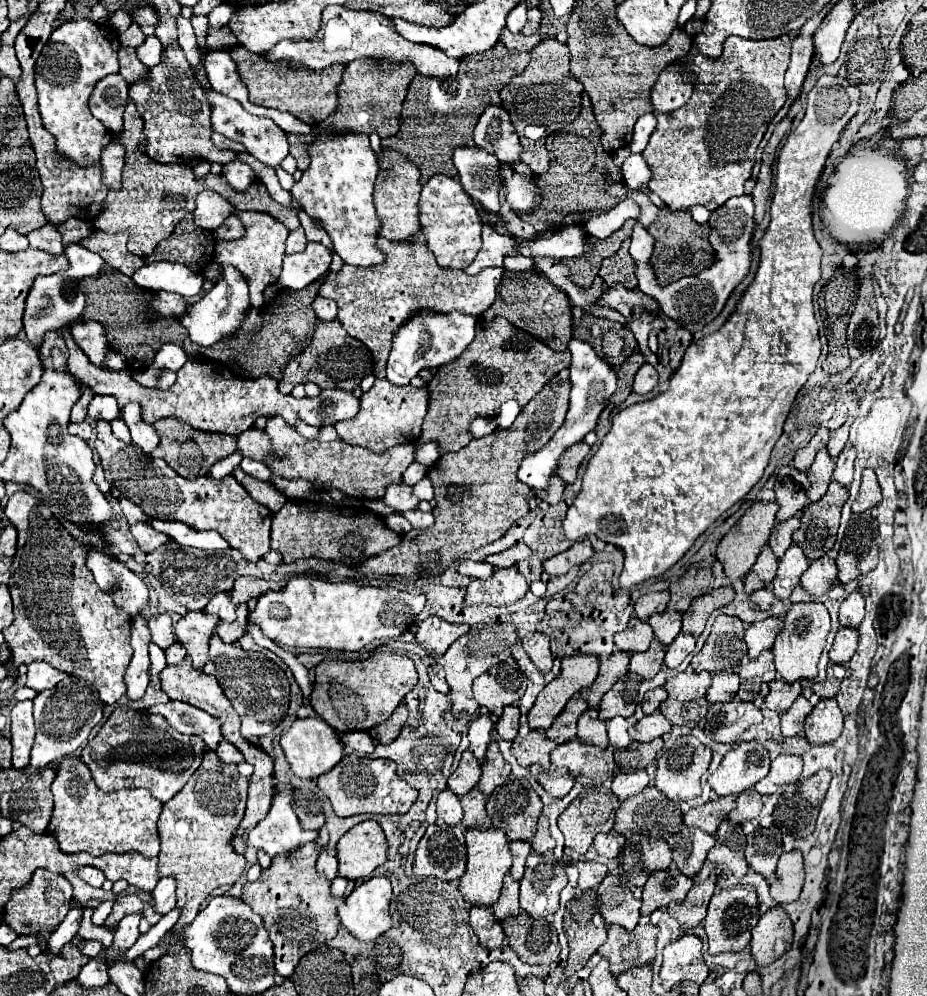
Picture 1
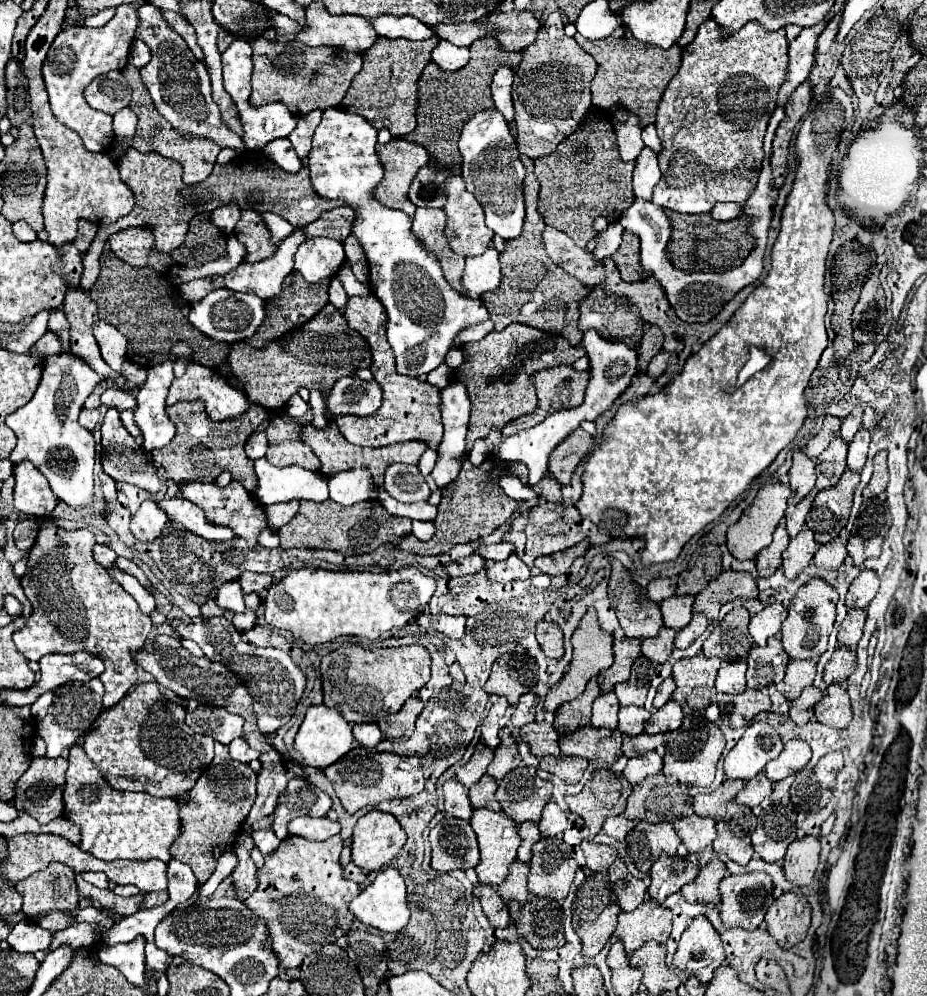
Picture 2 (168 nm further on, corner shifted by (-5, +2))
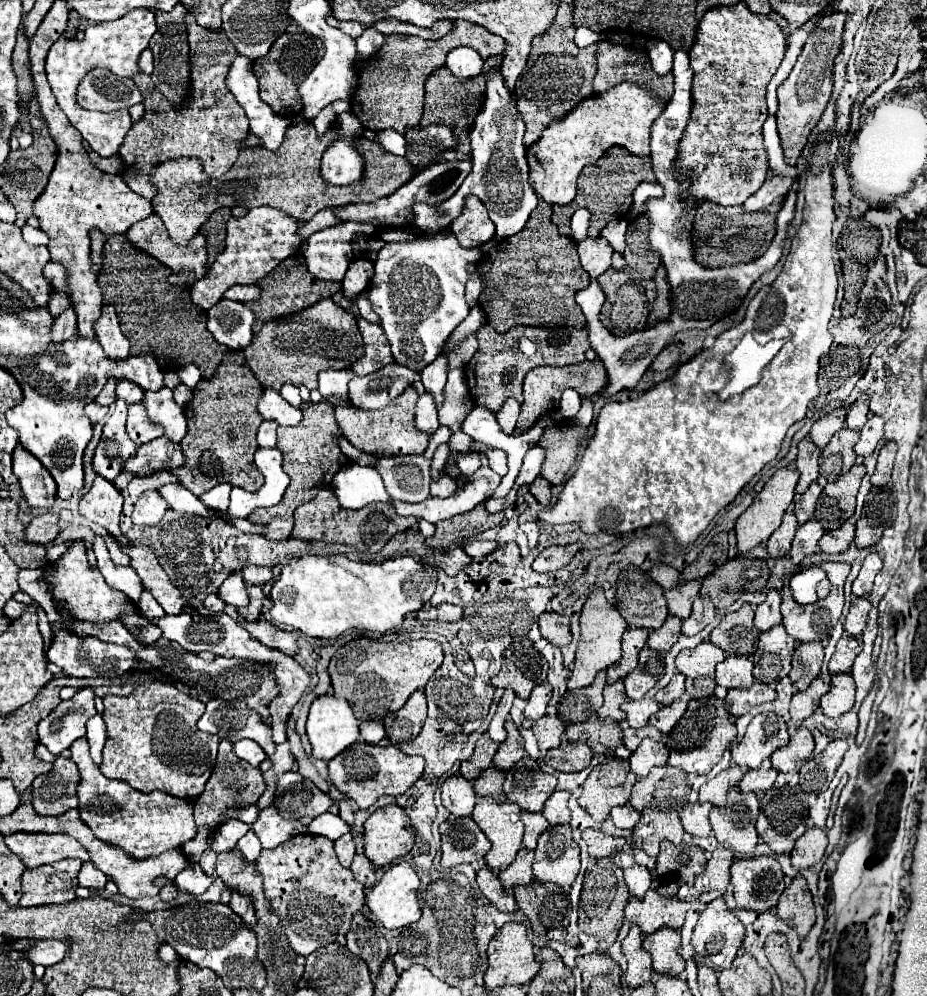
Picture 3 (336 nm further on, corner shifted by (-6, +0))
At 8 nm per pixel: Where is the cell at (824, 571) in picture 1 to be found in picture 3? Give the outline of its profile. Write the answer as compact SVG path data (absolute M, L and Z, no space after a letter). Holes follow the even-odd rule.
M844 522L838 530L824 534L824 538L820 540L820 550L826 554L840 554L840 552L848 550L852 540L854 540L854 524Z

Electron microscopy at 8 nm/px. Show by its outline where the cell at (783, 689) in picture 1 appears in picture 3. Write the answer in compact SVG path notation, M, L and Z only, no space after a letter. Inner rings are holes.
M802 642L796 646L792 656L790 678L798 690L810 686L810 682L820 674L824 660L824 646L820 642Z

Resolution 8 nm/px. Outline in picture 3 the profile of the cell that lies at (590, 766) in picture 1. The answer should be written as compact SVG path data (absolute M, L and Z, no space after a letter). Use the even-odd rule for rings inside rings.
M592 716L586 722L570 724L566 728L568 740L578 740L582 734L588 734L588 746L592 752L614 752L622 744L622 728L612 718L598 718Z

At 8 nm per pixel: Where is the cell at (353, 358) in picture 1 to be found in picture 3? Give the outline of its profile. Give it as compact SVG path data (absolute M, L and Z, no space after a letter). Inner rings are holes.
M324 298L300 312L268 320L254 336L252 344L244 348L244 354L262 388L280 390L282 384L294 384L314 390L320 370L346 368L350 362L364 356L364 344L354 314L336 306L330 298Z

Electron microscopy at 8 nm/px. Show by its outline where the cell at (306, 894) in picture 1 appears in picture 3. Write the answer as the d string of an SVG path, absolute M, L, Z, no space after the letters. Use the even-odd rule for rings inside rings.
M300 834L274 850L262 850L256 870L264 878L264 894L272 904L272 912L280 916L290 946L298 956L308 956L320 946L336 942L340 934L348 932L354 912L364 906L364 884L354 880L352 870L340 866L334 842L328 838Z

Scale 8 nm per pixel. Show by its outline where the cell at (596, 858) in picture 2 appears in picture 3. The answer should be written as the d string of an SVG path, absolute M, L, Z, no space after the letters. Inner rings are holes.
M594 828L584 830L582 838L588 844L590 856L596 856L596 858L600 858L600 856L614 856L626 844L624 838L616 838L616 836L610 836L610 834L606 834L602 830L594 830Z

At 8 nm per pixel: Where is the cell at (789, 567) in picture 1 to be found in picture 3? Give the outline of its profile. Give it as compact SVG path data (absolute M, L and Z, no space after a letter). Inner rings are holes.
M810 518L806 524L802 524L792 540L792 552L790 552L790 558L794 564L800 564L806 556L814 554L818 548L818 540L822 538L824 530L822 530L822 524L818 524L814 518Z

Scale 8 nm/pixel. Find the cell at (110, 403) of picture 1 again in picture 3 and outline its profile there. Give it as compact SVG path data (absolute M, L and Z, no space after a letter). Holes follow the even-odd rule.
M120 380L118 382L118 388L116 388L116 396L126 400L128 404L134 404L134 402L142 402L144 398L144 390L134 384L134 382L128 382L128 380Z

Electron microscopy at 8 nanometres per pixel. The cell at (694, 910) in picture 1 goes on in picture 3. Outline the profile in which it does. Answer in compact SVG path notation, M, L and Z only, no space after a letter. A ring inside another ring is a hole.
M716 848L712 852L712 858L708 860L706 868L702 874L696 876L694 886L700 892L708 892L708 890L720 890L726 892L728 884L730 884L730 866L734 860L734 852L730 848Z

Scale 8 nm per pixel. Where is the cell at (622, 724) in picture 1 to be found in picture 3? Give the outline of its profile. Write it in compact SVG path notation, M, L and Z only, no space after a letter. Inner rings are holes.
M644 696L642 700L626 700L622 704L622 710L626 712L628 726L644 728L648 724L648 718L660 710L660 704L652 696Z

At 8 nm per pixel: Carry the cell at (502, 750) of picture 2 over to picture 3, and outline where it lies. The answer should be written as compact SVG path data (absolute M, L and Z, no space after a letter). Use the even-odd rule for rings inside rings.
M508 720L506 730L508 730L508 738L500 744L494 756L494 764L500 770L510 770L524 756L524 740L520 736L518 726L512 720Z

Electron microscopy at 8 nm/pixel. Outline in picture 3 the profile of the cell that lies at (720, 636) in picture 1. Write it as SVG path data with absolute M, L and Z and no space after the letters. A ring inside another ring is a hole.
M744 604L738 612L726 614L712 630L710 642L728 656L752 656L758 646L758 628L754 626L754 610Z

